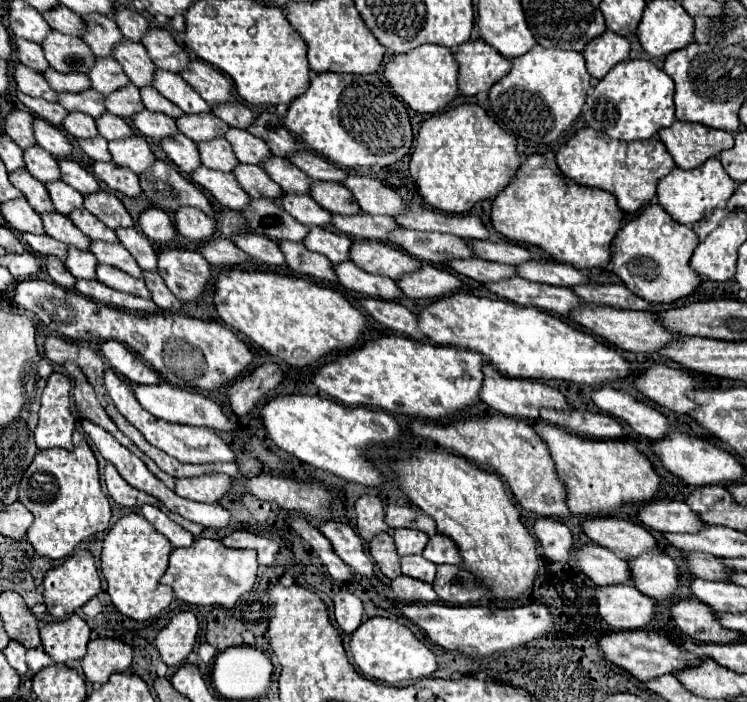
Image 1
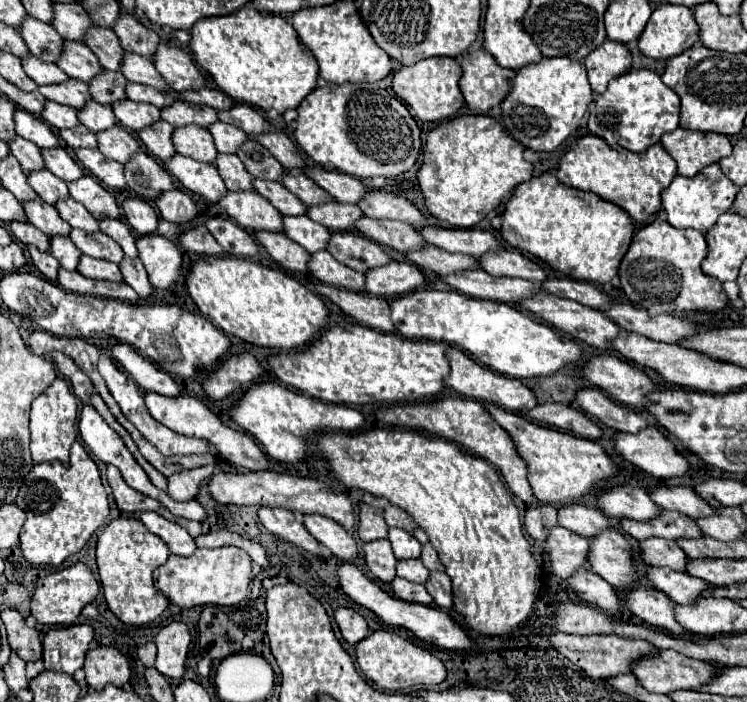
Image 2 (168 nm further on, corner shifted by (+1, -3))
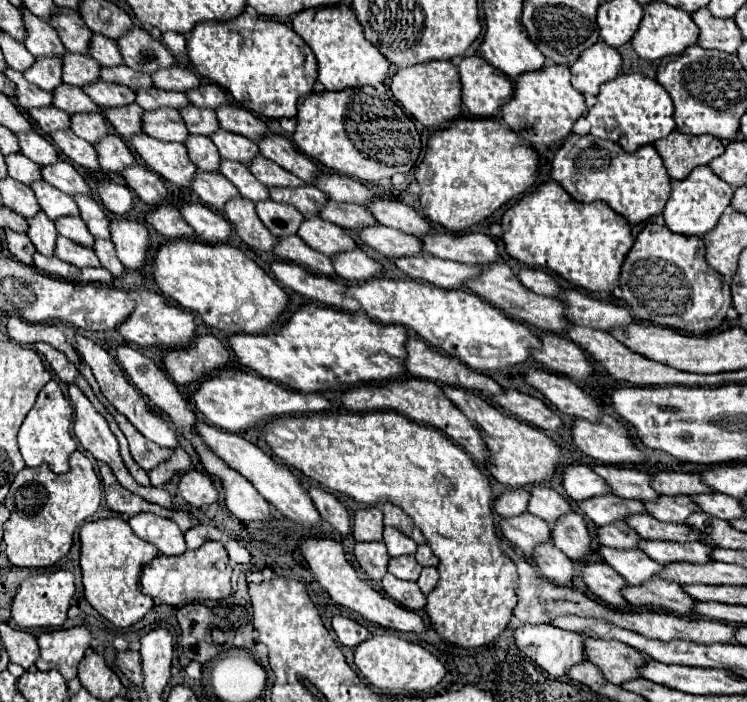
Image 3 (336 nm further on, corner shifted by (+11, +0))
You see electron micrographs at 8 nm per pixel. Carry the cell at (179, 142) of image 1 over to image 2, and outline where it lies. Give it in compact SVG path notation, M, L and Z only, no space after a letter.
M157 121L155 125L139 131L139 139L143 141L143 145L155 155L159 157L161 161L167 161L171 159L171 155L177 155L173 143L171 143L171 133L173 133L173 127L165 121Z

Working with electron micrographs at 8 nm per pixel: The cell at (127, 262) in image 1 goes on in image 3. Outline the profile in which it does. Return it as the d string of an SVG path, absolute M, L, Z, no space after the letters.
M63 216L63 218L55 220L55 228L61 236L65 236L77 244L93 246L93 236L79 216Z

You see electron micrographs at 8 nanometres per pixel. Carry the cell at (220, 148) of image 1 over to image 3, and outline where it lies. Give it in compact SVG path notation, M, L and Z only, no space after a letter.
M159 108L157 112L143 112L143 132L165 140L165 142L185 142L187 138L187 128L177 110L173 108Z

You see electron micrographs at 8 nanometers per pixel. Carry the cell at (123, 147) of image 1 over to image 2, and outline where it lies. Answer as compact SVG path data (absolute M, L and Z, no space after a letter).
M121 125L97 133L97 141L99 141L99 151L107 159L119 163L129 163L131 157L135 157L135 153L141 149L137 139L131 133L127 133Z

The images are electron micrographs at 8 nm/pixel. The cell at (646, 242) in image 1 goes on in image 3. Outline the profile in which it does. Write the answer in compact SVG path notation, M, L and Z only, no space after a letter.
M655 222L645 224L635 238L623 264L619 288L635 318L687 334L705 334L719 328L731 308L729 284L721 274L709 268L703 240L677 236L669 232L667 226Z

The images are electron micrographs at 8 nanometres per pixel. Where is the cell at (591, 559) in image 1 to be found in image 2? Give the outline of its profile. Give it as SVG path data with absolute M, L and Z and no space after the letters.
M553 527L545 543L545 553L551 559L551 571L561 579L569 579L575 571L587 567L589 539L575 535L563 527Z

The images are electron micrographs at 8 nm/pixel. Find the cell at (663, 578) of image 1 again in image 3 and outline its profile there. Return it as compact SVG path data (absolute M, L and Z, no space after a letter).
M571 512L569 516L561 516L553 528L553 544L565 552L571 560L583 562L585 554L591 554L591 536L581 514Z

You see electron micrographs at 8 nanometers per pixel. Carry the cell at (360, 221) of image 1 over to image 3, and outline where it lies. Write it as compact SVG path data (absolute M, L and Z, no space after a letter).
M299 186L299 188L269 188L271 200L285 202L295 206L303 216L319 214L327 196L315 186Z

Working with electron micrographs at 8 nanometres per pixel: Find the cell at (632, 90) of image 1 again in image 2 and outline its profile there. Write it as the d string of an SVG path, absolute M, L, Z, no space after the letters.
M631 69L611 79L607 91L591 103L587 127L611 147L645 151L649 145L659 143L663 133L675 131L679 127L679 97L661 81L655 71Z

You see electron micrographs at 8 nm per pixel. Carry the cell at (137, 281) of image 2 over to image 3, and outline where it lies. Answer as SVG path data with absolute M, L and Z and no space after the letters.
M95 238L95 244L93 244L93 252L97 254L99 262L103 268L107 268L113 276L121 276L125 272L125 266L119 262L119 258L115 256L115 248L113 248L113 242L109 240L97 240Z

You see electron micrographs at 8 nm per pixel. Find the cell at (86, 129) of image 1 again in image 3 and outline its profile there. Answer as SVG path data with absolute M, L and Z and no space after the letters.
M5 68L3 72L13 84L15 84L15 98L17 104L21 104L23 110L31 110L31 108L41 108L41 106L49 106L51 104L51 92L45 92L41 88L35 88L35 84L29 84L21 72L13 72L11 68Z

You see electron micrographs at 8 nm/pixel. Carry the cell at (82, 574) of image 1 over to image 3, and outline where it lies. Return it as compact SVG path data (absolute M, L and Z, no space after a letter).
M55 570L55 572L43 572L33 574L27 580L21 582L13 606L11 606L11 618L19 628L57 628L63 626L67 620L67 610L71 604L71 598L75 594L73 574L69 570Z

